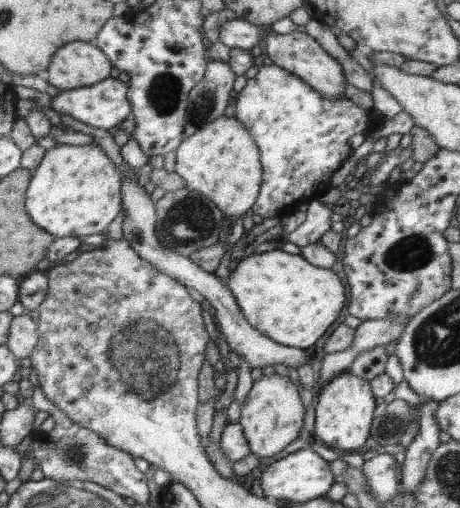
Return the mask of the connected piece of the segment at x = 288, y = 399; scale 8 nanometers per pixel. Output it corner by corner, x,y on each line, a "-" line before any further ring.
278,373
274,375
262,375
258,381
254,381
252,388
246,395
242,405
242,417
239,424
244,428
244,437
250,445
250,453
256,457
272,457
286,448
301,435
304,424
306,408
298,395
298,387
290,381
289,377
282,377

